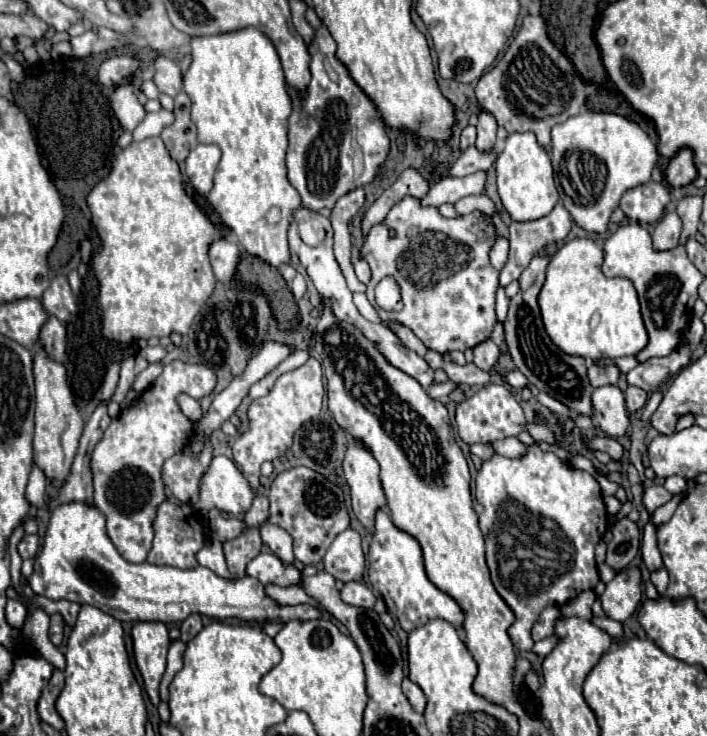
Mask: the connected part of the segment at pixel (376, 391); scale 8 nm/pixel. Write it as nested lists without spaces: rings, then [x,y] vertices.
[[[321,299],[323,309],[317,323],[317,337],[315,337],[315,351],[319,355],[319,361],[323,365],[323,373],[327,377],[327,405],[333,413],[337,425],[349,433],[353,439],[361,441],[375,461],[381,465],[381,485],[387,497],[389,515],[395,527],[415,537],[423,549],[425,569],[427,577],[447,595],[451,595],[461,609],[465,611],[465,623],[463,633],[467,641],[467,649],[471,651],[473,659],[479,665],[479,675],[473,683],[475,691],[481,697],[487,697],[493,703],[501,703],[515,715],[525,713],[523,699],[515,693],[513,687],[513,667],[515,667],[515,647],[507,635],[507,629],[513,623],[513,611],[509,611],[509,605],[497,595],[491,579],[489,569],[485,563],[485,543],[479,529],[477,513],[473,511],[471,491],[469,491],[469,467],[463,457],[463,451],[459,449],[449,413],[443,403],[431,399],[427,391],[407,373],[393,367],[379,349],[375,349],[373,341],[369,341],[355,325],[341,321],[333,315],[331,301]]]

